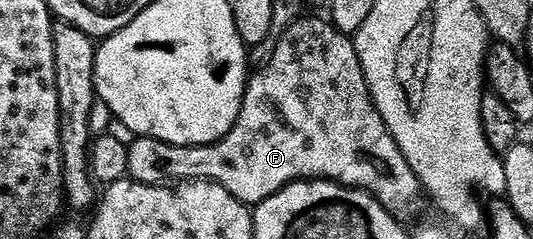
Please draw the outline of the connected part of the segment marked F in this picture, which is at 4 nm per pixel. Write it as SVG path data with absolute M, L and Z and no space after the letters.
M299 18L281 32L282 40L270 64L249 76L234 128L219 143L209 143L207 147L177 147L159 139L135 138L126 151L129 178L153 187L163 186L167 181L219 183L232 197L247 205L262 203L292 183L329 181L366 192L399 221L416 218L424 203L423 187L373 103L353 38L335 29L333 22L325 18L306 18Z

